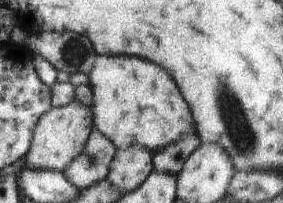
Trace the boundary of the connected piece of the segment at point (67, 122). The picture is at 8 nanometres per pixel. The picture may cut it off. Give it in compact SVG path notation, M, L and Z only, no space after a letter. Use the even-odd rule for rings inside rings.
M76 98L68 105L51 107L39 118L35 127L30 150L26 154L26 166L32 169L49 169L63 172L80 152L94 128L91 106L84 105Z

